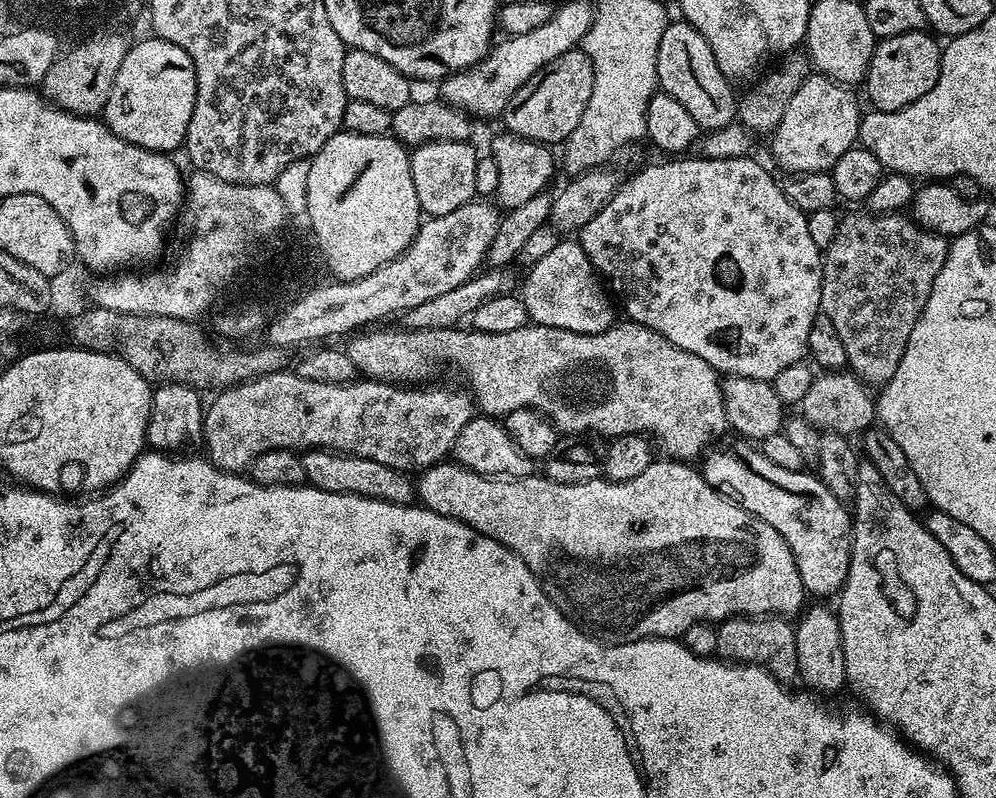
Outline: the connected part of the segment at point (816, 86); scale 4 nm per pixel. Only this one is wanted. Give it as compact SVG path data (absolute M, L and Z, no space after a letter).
M809 74L798 86L784 109L782 122L770 136L772 156L788 174L828 172L846 150L857 147L862 108L848 92L851 91L837 80L819 74Z

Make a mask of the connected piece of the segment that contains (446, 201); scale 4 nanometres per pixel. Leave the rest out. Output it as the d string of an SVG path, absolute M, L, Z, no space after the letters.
M430 142L413 148L410 152L410 174L414 178L414 194L418 194L421 213L431 218L450 214L450 210L458 210L458 206L473 203L474 166L478 152L468 142Z

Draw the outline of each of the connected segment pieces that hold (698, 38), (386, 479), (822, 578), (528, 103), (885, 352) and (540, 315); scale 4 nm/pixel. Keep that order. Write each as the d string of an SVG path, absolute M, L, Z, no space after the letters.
M683 18L673 19L666 30L662 30L662 42L658 42L657 82L659 91L670 94L674 102L679 102L702 130L721 128L737 119L738 96L737 93L732 93L733 85L722 74L722 70L718 70L718 62L710 50L710 42L706 42L706 38L702 38L702 34L698 34L698 30L694 30L694 26L690 26Z
M308 450L302 456L306 481L311 487L334 494L358 494L394 504L411 505L417 499L418 488L407 472L394 470L394 466L382 466L374 458L358 458L337 454L331 450Z
M733 443L730 454L731 495L747 512L753 512L782 534L794 554L805 593L835 597L843 589L852 561L853 526L846 504L827 489L818 475L808 470L782 470L751 443Z
M579 47L566 54L558 54L554 62L542 66L510 98L502 113L503 127L515 136L533 140L539 144L560 146L568 140L579 125L587 102L594 88L594 66L590 58Z
M904 214L863 215L845 215L838 226L838 234L834 234L834 242L823 249L820 311L830 318L834 330L838 330L852 375L869 389L879 390L894 378L894 370L898 370L898 362L902 362L906 342L910 342L910 330L914 330L914 322L918 322L920 311L926 306L926 298L930 298L930 290L934 286L934 278L938 278L938 270L942 270L942 262L946 262L949 241L927 228L921 228Z
M561 239L550 254L527 269L525 276L528 277L524 280L524 289L519 289L518 295L524 302L531 323L582 334L598 334L613 324L613 301L602 287L590 258L586 258L582 246L575 239Z

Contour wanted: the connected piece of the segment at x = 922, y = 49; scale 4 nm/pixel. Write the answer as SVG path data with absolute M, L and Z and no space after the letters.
M924 30L894 34L880 40L870 58L866 77L871 107L877 112L897 112L910 106L910 102L918 102L918 98L922 98L922 94L927 94L934 82L938 82L941 51L941 41Z

